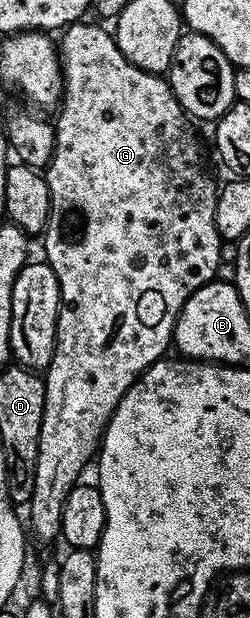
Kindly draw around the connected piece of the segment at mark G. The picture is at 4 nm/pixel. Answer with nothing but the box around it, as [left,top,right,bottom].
[27,22,223,544]

